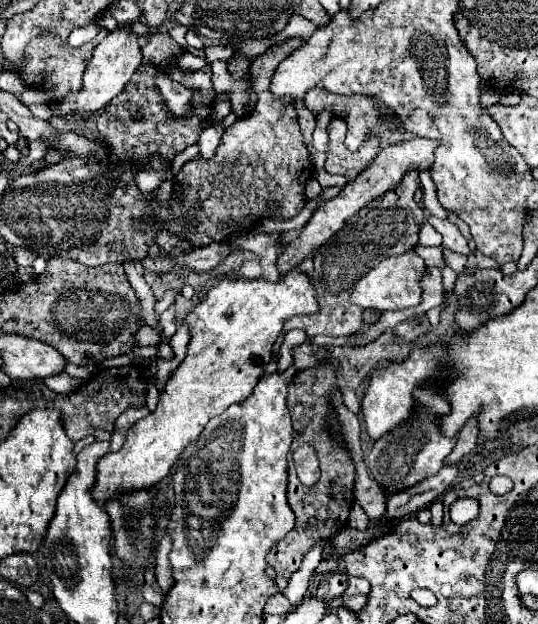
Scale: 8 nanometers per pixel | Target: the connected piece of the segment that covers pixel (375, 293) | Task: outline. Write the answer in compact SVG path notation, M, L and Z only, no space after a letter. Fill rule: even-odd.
M406 252L398 258L386 258L382 260L376 268L372 268L364 278L358 280L350 294L350 302L366 308L366 310L376 310L376 312L388 312L388 310L402 310L402 308L412 308L420 304L422 298L422 286L420 280L426 274L424 260L414 252Z

